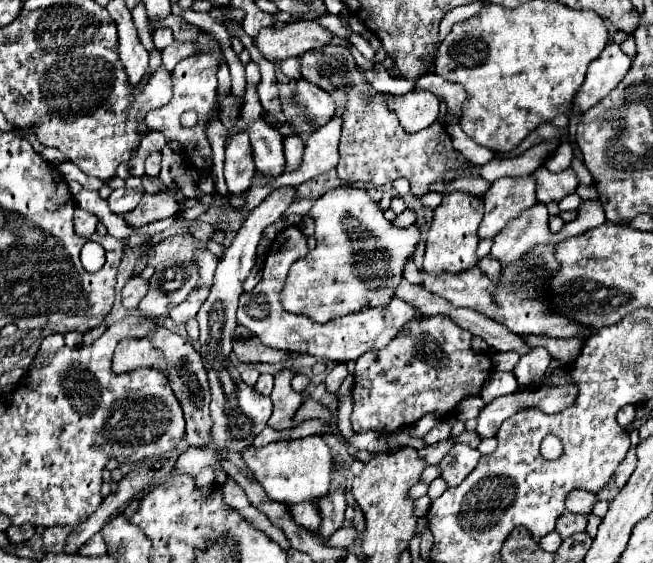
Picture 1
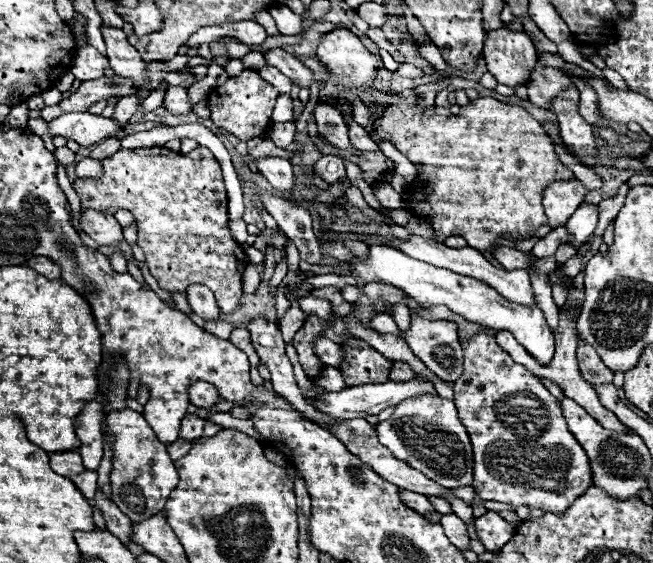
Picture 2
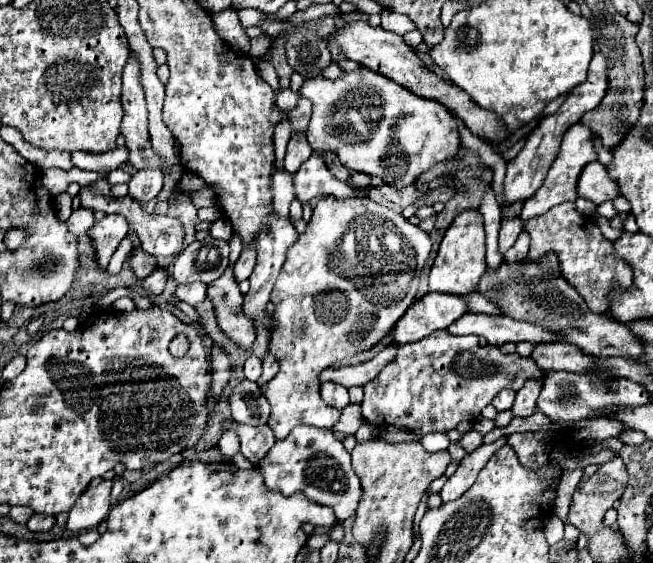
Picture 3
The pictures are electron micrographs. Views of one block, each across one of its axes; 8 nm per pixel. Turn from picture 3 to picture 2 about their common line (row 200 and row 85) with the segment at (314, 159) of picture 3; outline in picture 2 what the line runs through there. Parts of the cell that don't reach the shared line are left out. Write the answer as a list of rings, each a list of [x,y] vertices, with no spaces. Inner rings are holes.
[[[274,48],[274,50],[268,50],[264,52],[264,58],[270,66],[278,68],[282,74],[286,74],[290,80],[298,82],[300,88],[304,86],[310,86],[312,84],[312,72],[298,60],[294,58],[292,54],[284,52],[282,48]]]

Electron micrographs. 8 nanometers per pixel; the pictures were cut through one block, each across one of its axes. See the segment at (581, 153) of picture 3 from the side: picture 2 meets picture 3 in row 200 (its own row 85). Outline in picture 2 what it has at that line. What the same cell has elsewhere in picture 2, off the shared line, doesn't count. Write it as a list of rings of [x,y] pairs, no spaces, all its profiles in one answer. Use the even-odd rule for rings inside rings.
[[[538,62],[538,68],[534,68],[534,72],[530,72],[530,80],[526,82],[528,98],[538,108],[546,110],[550,98],[560,94],[562,88],[566,88],[570,84],[572,84],[572,80],[568,76],[564,76],[564,72],[560,72],[556,68],[546,68],[542,62]]]

